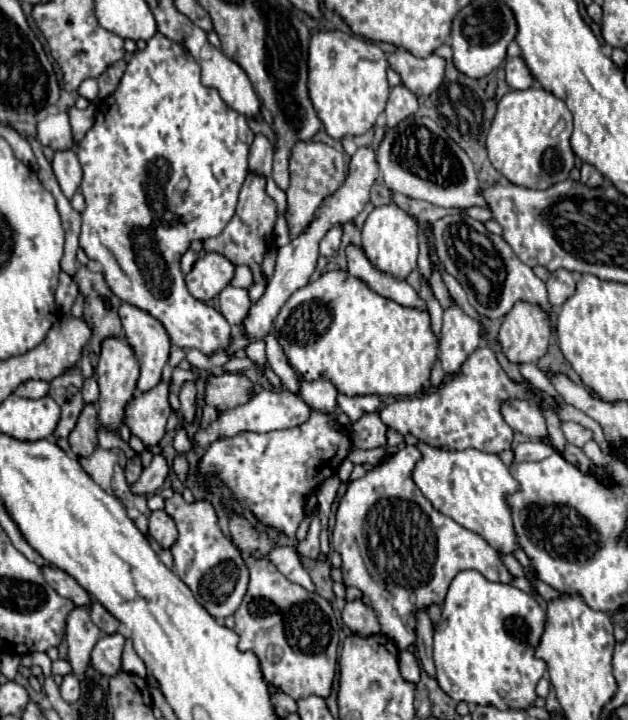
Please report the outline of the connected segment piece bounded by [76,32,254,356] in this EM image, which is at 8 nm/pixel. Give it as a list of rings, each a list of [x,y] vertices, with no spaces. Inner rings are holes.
[[[156,32],[150,40],[148,46],[144,50],[136,50],[126,66],[124,76],[120,78],[118,88],[104,100],[98,102],[96,106],[96,122],[94,126],[88,130],[88,134],[82,138],[82,142],[78,144],[78,160],[82,164],[84,170],[84,180],[80,184],[80,190],[86,198],[86,210],[82,212],[82,232],[80,232],[80,246],[84,248],[84,252],[88,254],[88,258],[99,262],[103,266],[104,278],[106,284],[110,286],[110,290],[122,300],[128,302],[140,310],[146,310],[148,314],[152,314],[156,320],[160,320],[170,336],[170,342],[176,344],[178,348],[198,348],[202,354],[212,356],[220,350],[226,350],[230,346],[230,336],[232,336],[232,328],[226,322],[226,318],[212,306],[192,298],[192,294],[188,292],[186,284],[184,284],[184,274],[180,270],[180,256],[188,250],[192,240],[206,240],[210,236],[216,236],[224,230],[224,226],[230,222],[230,218],[234,216],[236,210],[236,202],[238,202],[238,192],[242,188],[242,182],[248,174],[248,148],[254,140],[254,132],[250,130],[246,116],[232,110],[218,94],[216,88],[206,88],[200,82],[200,66],[198,62],[186,54],[186,50],[164,38],[164,34]]]

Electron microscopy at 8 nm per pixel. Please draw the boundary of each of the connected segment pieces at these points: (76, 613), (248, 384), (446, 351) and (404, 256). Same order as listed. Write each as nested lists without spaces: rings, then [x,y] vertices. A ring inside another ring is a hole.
[[[74,606],[66,618],[66,642],[68,642],[68,660],[78,678],[84,676],[90,652],[100,640],[98,626],[90,620],[86,606]]]
[[[226,372],[210,374],[206,378],[206,404],[214,406],[218,414],[224,410],[242,406],[256,394],[256,384],[246,376],[246,372]]]
[[[458,304],[444,312],[440,332],[440,362],[446,374],[454,374],[480,346],[480,324],[470,318]]]
[[[396,204],[376,206],[362,226],[362,248],[372,264],[398,278],[406,278],[416,268],[418,258],[418,224]]]

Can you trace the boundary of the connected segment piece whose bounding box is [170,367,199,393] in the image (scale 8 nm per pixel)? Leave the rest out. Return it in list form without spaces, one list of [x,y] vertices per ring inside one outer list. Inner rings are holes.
[[[176,367],[172,373],[170,378],[170,390],[172,390],[172,384],[174,384],[174,388],[180,391],[182,384],[186,381],[196,382],[198,380],[198,375],[192,370],[183,370],[179,367]]]

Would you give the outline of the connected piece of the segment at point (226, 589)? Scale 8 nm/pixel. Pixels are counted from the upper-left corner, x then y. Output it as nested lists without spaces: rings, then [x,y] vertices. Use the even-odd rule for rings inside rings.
[[[174,492],[174,496],[164,504],[164,512],[176,522],[180,532],[178,542],[172,546],[174,572],[216,620],[224,620],[226,616],[234,614],[246,594],[248,568],[242,560],[242,554],[222,534],[212,504],[208,500],[196,500],[188,504],[182,494]]]

